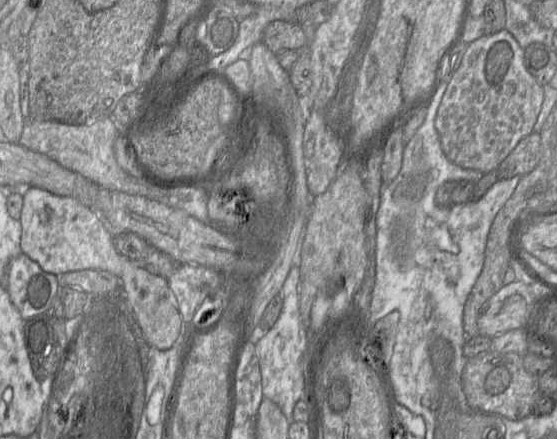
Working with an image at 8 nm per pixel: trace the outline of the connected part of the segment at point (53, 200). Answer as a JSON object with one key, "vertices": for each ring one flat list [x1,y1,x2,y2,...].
{"vertices":[[35,186,23,189,21,251,48,273,58,275,85,269,106,270,121,280,122,294,133,307,149,345,170,349,183,329,176,297,167,278,137,266,120,254,99,214,72,197,55,195]]}

